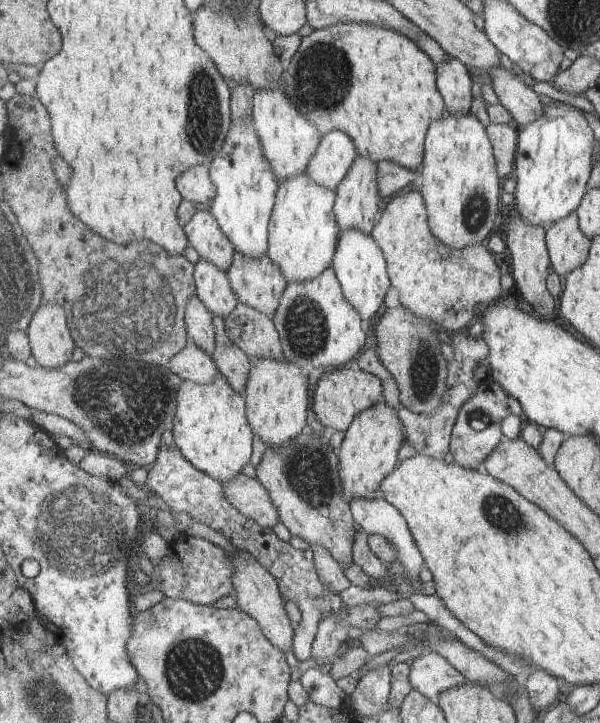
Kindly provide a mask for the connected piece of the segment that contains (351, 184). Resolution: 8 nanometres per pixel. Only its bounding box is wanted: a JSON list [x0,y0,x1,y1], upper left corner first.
[335,155,381,234]

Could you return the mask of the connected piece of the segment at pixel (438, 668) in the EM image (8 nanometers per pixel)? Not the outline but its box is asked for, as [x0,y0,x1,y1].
[410,652,469,702]

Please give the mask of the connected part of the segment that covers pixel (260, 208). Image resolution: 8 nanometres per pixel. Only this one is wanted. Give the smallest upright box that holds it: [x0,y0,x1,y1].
[210,116,280,259]

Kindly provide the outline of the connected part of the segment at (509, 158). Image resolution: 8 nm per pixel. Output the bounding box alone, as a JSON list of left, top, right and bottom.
[488,122,520,178]

